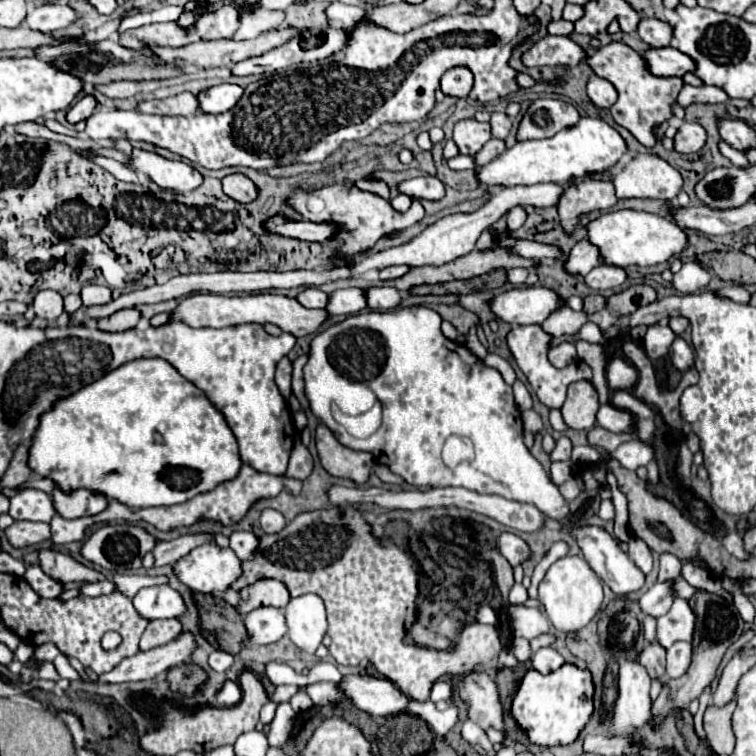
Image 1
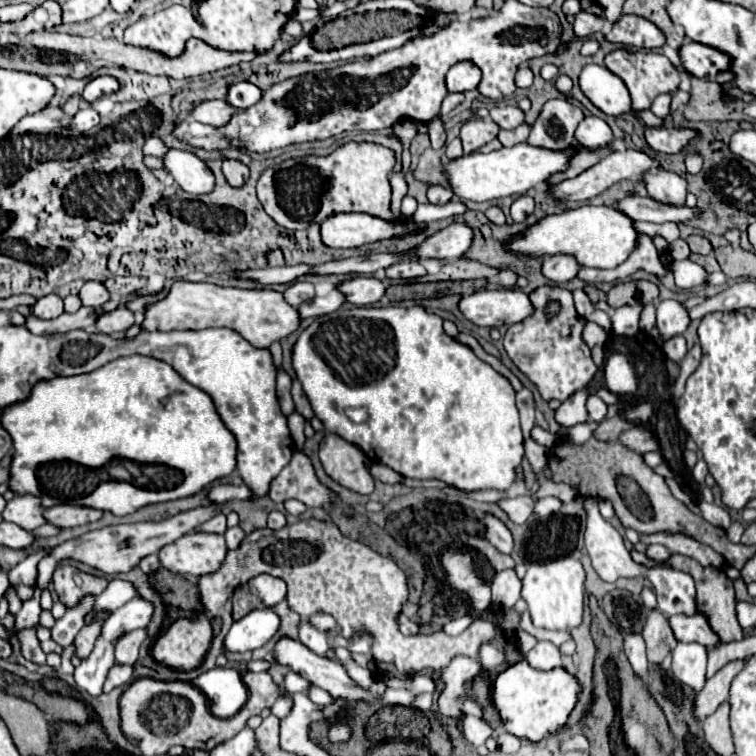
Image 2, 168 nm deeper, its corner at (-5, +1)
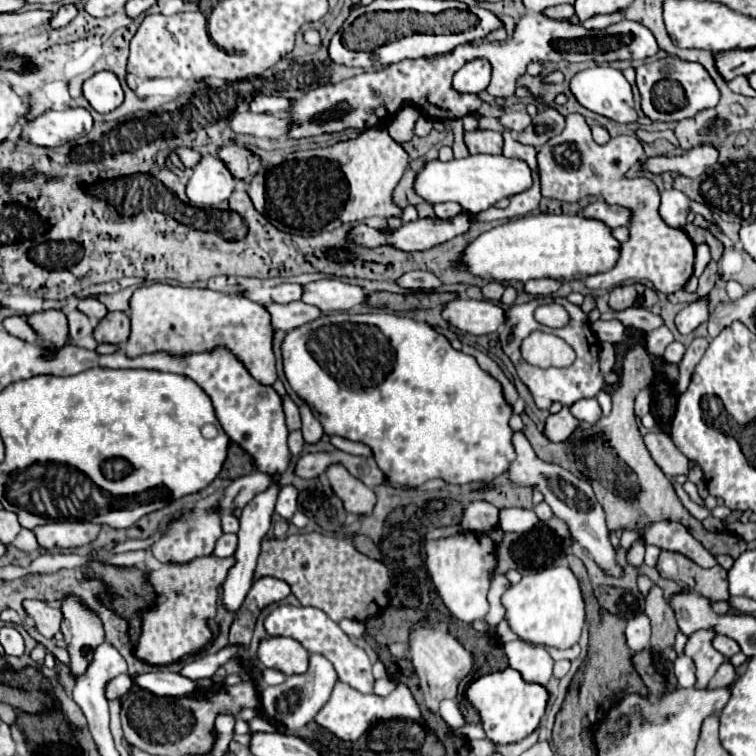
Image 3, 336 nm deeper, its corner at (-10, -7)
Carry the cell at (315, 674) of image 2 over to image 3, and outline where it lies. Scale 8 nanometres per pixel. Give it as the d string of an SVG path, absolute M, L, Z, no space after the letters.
M266 637L258 643L258 661L264 667L294 675L308 669L308 651L290 637Z

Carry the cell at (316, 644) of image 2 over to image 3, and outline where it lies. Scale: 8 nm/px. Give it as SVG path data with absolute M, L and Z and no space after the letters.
M310 655L310 665L306 673L286 677L282 685L272 685L272 687L266 685L264 689L260 687L260 709L268 721L282 725L286 733L298 733L326 705L334 689L334 683L336 683L336 671L332 663L322 655Z

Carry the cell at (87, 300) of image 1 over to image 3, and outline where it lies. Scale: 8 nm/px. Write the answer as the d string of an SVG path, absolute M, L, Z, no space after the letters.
M90 297L78 301L78 311L88 315L90 319L98 319L98 321L108 313L108 309L98 299L90 299Z

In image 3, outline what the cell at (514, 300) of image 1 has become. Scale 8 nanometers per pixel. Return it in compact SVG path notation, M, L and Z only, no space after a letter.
M454 299L442 307L442 319L464 333L488 335L504 323L504 309L492 301Z

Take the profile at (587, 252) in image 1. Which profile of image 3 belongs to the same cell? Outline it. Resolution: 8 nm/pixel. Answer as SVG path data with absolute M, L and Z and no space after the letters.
M532 279L524 283L524 291L532 297L548 297L554 291L558 291L558 287L560 287L560 281L556 279Z

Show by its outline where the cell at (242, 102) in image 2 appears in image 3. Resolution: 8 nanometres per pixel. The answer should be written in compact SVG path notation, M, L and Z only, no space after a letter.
M260 95L252 101L250 111L254 111L254 113L282 113L282 111L288 111L290 105L292 105L292 101L288 101L286 97Z

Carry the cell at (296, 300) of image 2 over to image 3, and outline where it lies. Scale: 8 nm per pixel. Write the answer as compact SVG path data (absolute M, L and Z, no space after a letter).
M280 283L276 287L272 287L272 299L276 303L290 303L290 301L298 301L302 295L302 287L294 285L294 283Z

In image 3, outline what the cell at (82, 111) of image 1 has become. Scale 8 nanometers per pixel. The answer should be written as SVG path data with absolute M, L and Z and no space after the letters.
M98 71L84 81L84 97L98 113L110 113L124 101L120 81L110 71Z

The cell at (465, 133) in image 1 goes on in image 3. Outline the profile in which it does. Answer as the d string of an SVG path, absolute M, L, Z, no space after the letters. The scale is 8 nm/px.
M472 131L464 135L464 141L470 149L470 155L476 153L502 153L502 135L498 131Z

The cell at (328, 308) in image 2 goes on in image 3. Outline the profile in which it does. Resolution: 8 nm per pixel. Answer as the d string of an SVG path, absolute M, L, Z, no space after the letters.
M290 301L288 305L280 305L280 303L264 303L264 309L268 309L270 313L270 321L274 329L282 329L282 331L290 331L302 323L314 321L322 315L320 309L306 305L302 301Z

